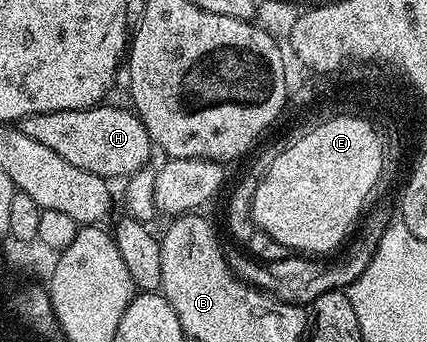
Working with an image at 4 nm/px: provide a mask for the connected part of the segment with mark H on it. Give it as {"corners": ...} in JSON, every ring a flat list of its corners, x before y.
{"corners":[[108,105,90,106,87,110,38,112,20,119,18,129,26,132,26,136,30,136,31,139,38,140,38,144,42,144,58,156,62,156,62,160,66,160,66,164,74,164,74,168,86,168,86,172,94,172,109,180,115,180,115,178,124,180,149,165,150,158,148,157,154,154,154,147,152,138,146,130,146,124,142,124,142,120,137,116,135,110,127,105,124,105,125,107]]}

